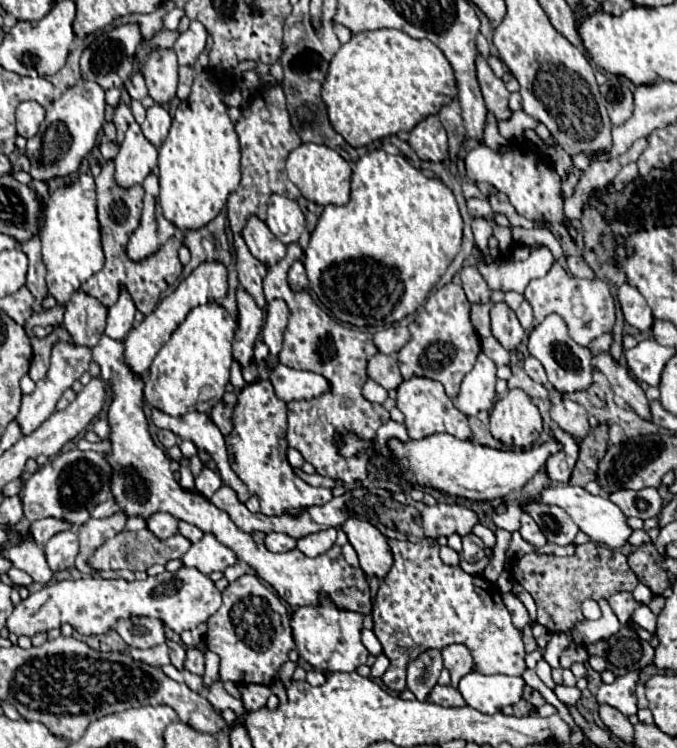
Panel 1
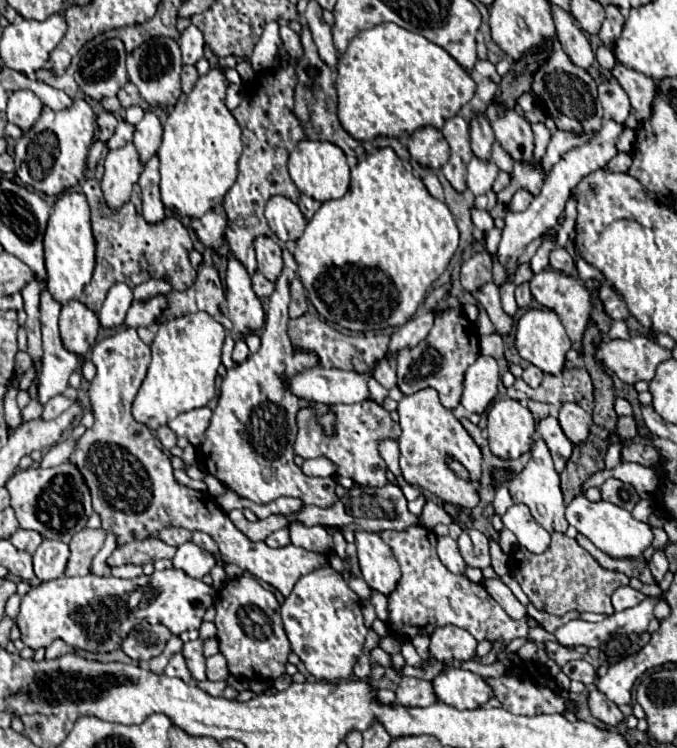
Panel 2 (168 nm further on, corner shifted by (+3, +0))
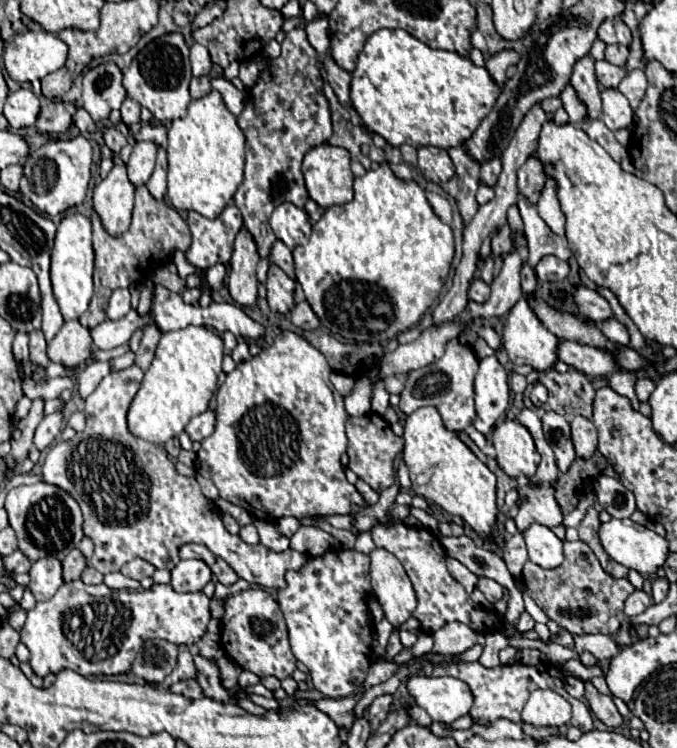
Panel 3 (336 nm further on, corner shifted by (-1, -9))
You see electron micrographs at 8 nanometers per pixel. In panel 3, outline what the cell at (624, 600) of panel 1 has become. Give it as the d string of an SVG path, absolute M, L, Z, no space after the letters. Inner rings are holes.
M635 591L627 601L625 601L625 615L641 615L647 607L651 605L651 597L645 591Z

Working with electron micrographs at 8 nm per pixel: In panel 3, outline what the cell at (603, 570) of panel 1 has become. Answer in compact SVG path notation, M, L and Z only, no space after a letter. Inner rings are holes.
M565 541L565 561L557 569L541 569L539 565L527 561L523 565L523 587L551 621L573 635L617 633L621 621L625 619L623 603L635 591L627 579L607 575L591 547L583 541Z

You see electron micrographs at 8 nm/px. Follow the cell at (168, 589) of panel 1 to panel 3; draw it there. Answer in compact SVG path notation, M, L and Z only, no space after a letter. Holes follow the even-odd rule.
M83 581L63 583L59 591L35 609L27 613L27 621L21 629L21 643L31 651L29 665L35 675L45 677L47 673L57 675L63 669L71 669L83 677L89 675L119 675L127 673L135 661L135 655L149 639L167 639L175 645L197 643L211 619L209 597L205 593L177 593L169 585L153 585L149 591L129 591L129 589L109 589L107 585L85 585Z

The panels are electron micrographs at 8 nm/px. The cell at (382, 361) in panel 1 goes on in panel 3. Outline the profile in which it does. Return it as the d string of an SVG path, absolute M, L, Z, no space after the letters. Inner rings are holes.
M391 375L391 377L385 379L385 389L389 393L397 393L399 395L403 391L403 387L405 387L405 375Z

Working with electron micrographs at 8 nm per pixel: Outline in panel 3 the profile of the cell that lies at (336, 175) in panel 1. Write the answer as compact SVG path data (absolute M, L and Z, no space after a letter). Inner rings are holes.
M329 143L313 147L303 159L303 175L309 197L321 207L345 205L353 199L351 155Z

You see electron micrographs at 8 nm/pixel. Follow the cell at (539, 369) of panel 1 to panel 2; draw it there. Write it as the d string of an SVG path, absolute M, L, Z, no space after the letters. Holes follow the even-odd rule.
M527 366L525 370L523 370L523 380L531 386L531 388L537 388L539 384L541 384L541 380L543 380L543 372L537 368L537 366Z

